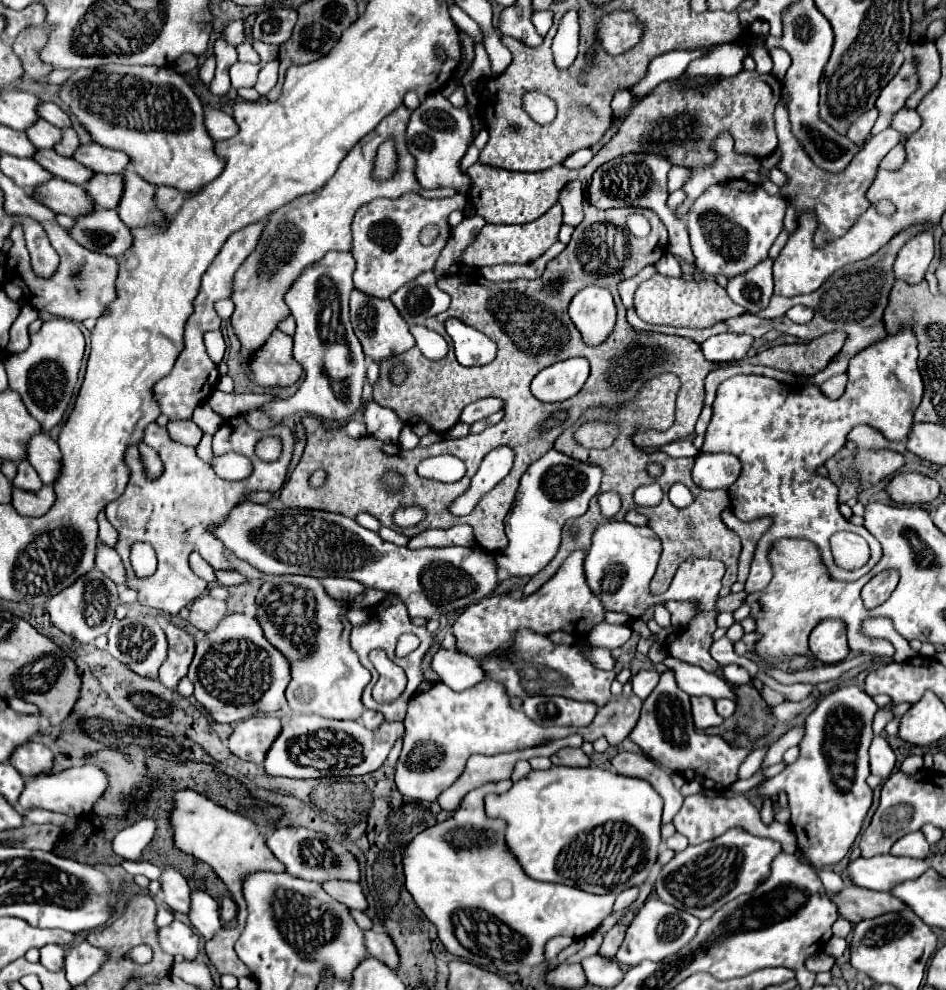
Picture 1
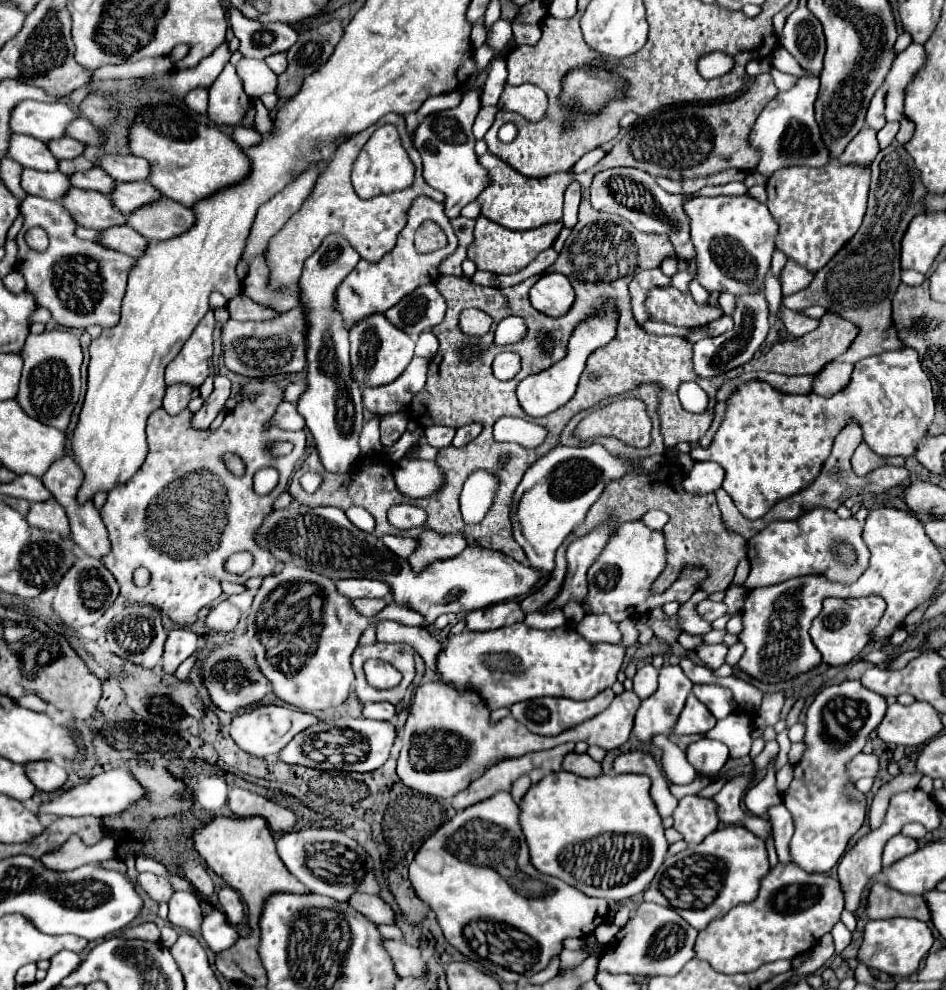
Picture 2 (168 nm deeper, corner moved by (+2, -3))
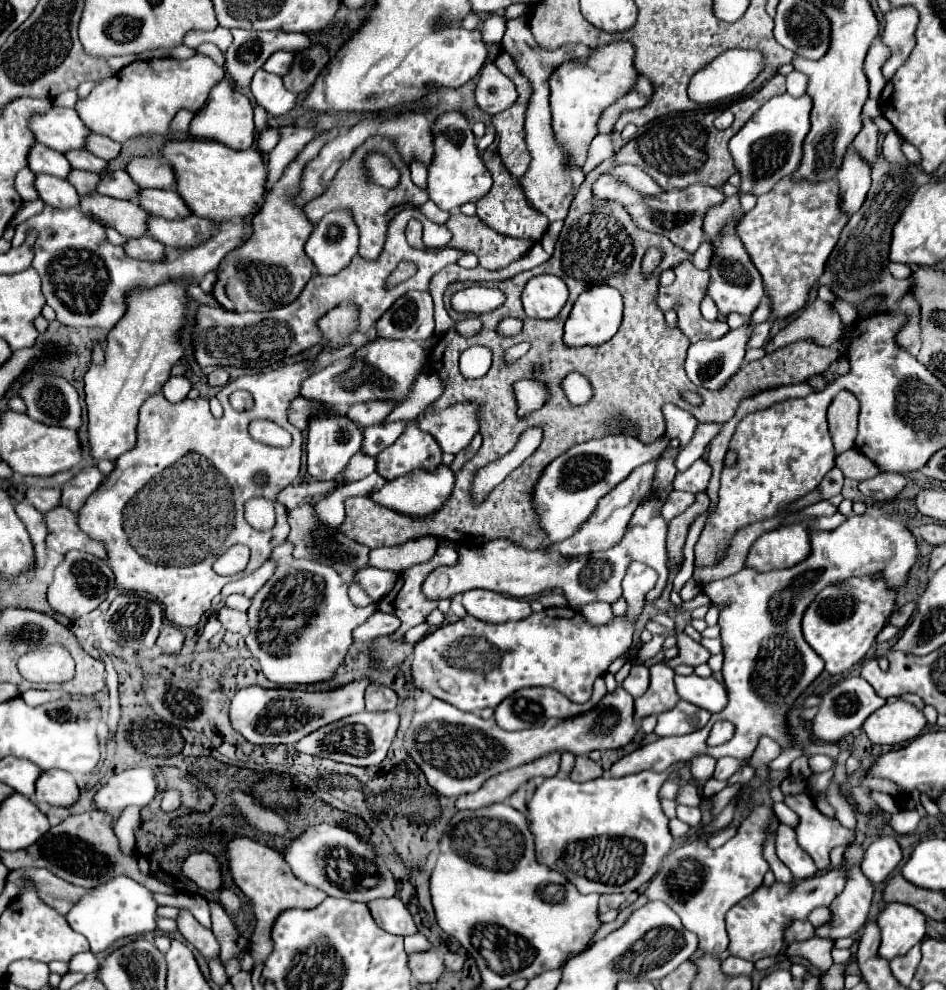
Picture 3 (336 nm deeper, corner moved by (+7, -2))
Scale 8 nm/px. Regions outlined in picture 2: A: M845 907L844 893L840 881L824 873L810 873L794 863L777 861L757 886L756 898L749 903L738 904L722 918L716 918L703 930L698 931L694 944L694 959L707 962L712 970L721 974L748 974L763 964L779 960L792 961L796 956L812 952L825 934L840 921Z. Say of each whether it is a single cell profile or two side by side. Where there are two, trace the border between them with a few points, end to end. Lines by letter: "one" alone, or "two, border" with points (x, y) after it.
A: one

